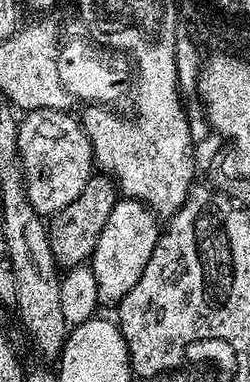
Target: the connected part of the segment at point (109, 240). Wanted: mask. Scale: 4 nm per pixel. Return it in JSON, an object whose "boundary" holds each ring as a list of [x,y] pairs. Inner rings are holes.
{"boundary":[[[128,198],[118,199],[117,205],[107,217],[107,224],[95,242],[95,250],[91,257],[91,267],[95,274],[95,286],[98,287],[97,299],[102,305],[120,304],[127,290],[143,278],[143,270],[147,262],[151,262],[151,254],[157,245],[159,220],[151,209],[141,200]]]}

